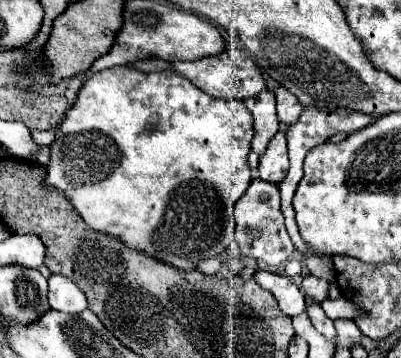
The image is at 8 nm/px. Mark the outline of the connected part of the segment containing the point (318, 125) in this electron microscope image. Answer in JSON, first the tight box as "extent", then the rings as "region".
{"extent":[278,111,376,255],"region":[[[306,111],[300,115],[300,123],[296,123],[296,127],[288,127],[286,129],[286,137],[288,137],[288,151],[290,151],[290,169],[286,173],[286,177],[278,183],[278,189],[280,189],[281,197],[281,211],[284,219],[286,219],[286,229],[290,233],[290,239],[294,243],[294,247],[304,255],[304,253],[310,253],[310,245],[300,237],[300,231],[298,231],[298,225],[296,225],[296,219],[294,219],[294,207],[292,207],[292,195],[296,191],[296,185],[300,183],[300,179],[303,177],[303,164],[304,157],[308,155],[308,151],[312,151],[314,147],[326,143],[334,133],[340,133],[340,131],[356,131],[356,129],[362,129],[366,125],[370,125],[372,121],[376,121],[374,115],[364,115],[364,113],[352,113],[352,111],[336,111],[336,113],[324,113],[324,111]]]}

